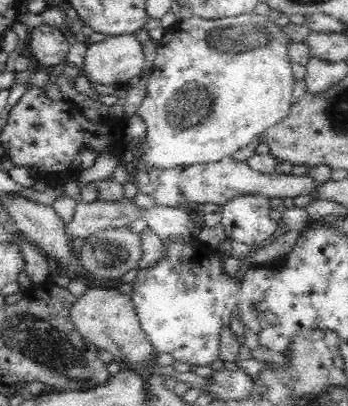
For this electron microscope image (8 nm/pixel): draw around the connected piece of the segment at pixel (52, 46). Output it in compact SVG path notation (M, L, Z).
M43 24L29 31L27 55L36 63L65 65L69 47L71 42L57 26Z

